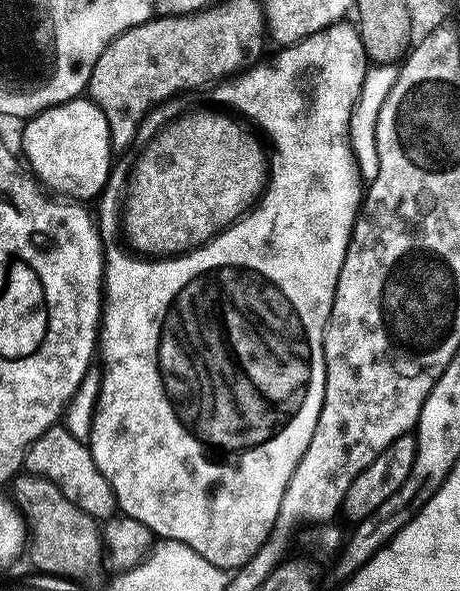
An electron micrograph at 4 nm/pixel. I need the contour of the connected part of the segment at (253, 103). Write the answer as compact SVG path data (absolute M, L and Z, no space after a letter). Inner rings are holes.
M353 23L345 24L329 25L302 41L284 46L277 61L270 65L257 63L238 72L232 78L233 85L226 87L226 103L234 105L242 118L250 117L245 119L252 122L266 138L269 136L273 140L270 180L261 200L241 220L212 237L206 245L168 259L138 259L124 248L113 249L110 253L108 250L103 257L103 308L99 322L99 361L103 372L101 389L97 393L96 409L93 412L93 425L87 440L95 459L95 467L99 467L101 474L109 481L109 486L117 497L117 506L124 516L133 517L148 526L158 538L182 541L184 545L203 555L207 563L215 563L215 567L226 571L243 568L253 558L255 551L263 547L279 515L283 491L287 491L287 483L303 451L307 451L311 435L315 435L315 423L319 423L323 407L325 325L331 315L333 296L349 246L349 237L353 234L353 227L357 224L363 204L363 174L353 153L349 120L365 83L367 58L358 26Z

